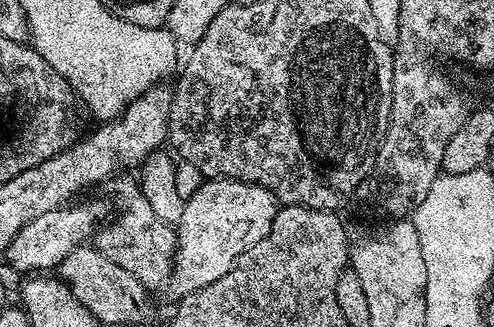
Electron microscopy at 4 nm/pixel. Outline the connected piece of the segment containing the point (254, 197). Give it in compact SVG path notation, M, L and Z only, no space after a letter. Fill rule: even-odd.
M213 178L204 181L199 186L191 198L186 199L183 204L183 215L177 223L177 241L175 244L175 260L173 263L173 274L177 279L183 278L183 294L191 294L194 290L205 288L205 284L213 284L213 280L219 280L221 276L225 276L225 272L229 272L233 268L235 261L247 251L250 246L257 244L257 240L261 240L269 232L269 228L275 219L275 211L277 209L277 199L275 195L270 194L267 189L260 186L258 182L240 182L238 178Z

